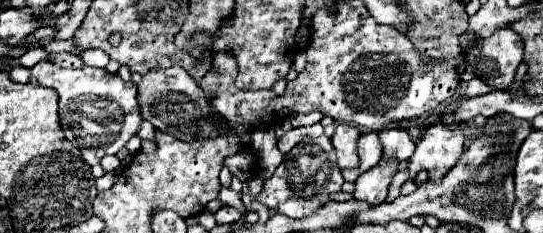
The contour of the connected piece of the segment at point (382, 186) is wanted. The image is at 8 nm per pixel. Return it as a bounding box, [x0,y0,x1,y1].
[353,157,399,205]

